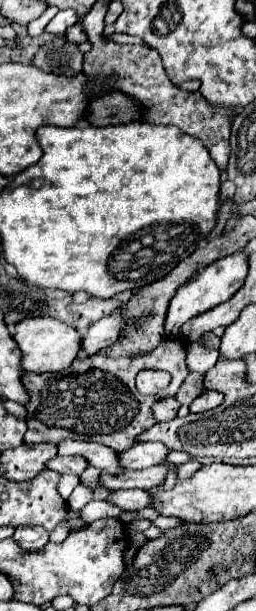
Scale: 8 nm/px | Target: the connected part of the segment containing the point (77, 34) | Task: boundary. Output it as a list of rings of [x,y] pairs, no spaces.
[[[82,17],[74,27],[70,27],[70,29],[66,31],[66,39],[76,41],[76,43],[84,43],[84,41],[88,41],[88,35],[86,35],[86,31],[84,31],[82,21],[84,21],[84,17]]]

